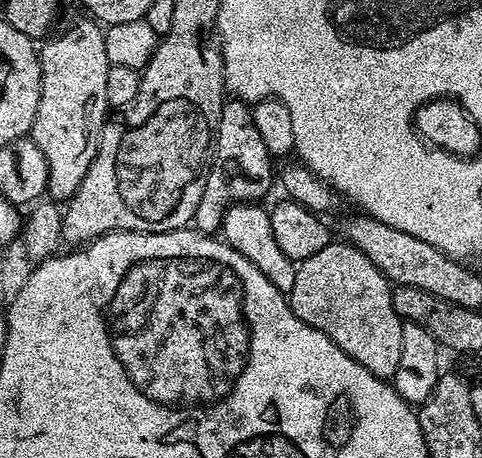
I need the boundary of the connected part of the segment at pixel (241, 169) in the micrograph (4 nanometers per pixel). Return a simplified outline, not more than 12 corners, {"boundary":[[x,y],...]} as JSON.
{"boundary":[[244,101],[213,128],[194,227],[218,233],[232,204],[262,201],[273,157]]}

